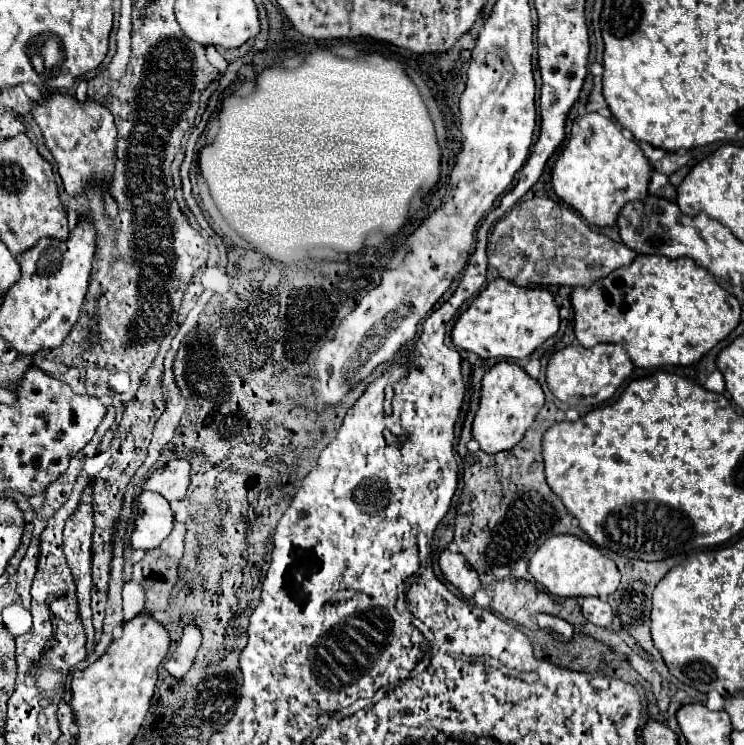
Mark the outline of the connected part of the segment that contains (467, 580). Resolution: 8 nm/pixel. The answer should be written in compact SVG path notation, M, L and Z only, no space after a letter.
M445 550L439 558L439 566L441 566L445 578L451 584L455 584L467 600L471 600L473 594L481 588L481 580L479 580L477 570L469 566L469 562L465 560L463 554L459 554L459 552L453 554L451 550Z

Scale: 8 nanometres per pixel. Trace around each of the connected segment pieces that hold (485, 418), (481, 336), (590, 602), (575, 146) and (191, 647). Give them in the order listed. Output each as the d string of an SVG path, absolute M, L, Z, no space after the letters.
M499 362L483 376L481 404L473 420L473 438L487 454L509 450L525 436L543 404L545 394L537 380L533 380L521 366L513 362Z
M497 278L479 292L471 306L459 316L453 326L451 342L457 348L475 352L481 358L527 358L547 338L551 338L561 324L559 306L547 288L521 288L509 280Z
M583 598L583 606L581 606L583 616L595 624L595 626L609 626L613 620L613 612L607 600L601 598Z
M587 114L573 122L569 142L565 144L563 152L559 154L559 158L551 170L551 178L553 178L551 182L553 182L557 196L563 198L569 206L573 206L589 224L613 226L627 202L645 200L645 196L649 196L647 188L651 182L651 172L653 172L653 164L643 154L643 150L639 148L639 144L635 140L627 140L609 118L605 118L601 114Z
M189 622L183 628L183 638L179 648L171 654L171 658L165 662L165 668L175 678L183 678L187 670L193 666L197 650L201 646L201 628L195 622Z

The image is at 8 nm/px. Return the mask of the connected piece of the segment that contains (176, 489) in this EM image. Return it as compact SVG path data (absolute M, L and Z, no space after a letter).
M177 458L155 470L143 484L143 490L163 494L169 502L181 500L191 484L191 464L187 458Z

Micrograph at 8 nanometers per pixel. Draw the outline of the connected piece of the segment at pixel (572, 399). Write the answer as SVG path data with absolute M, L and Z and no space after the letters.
M571 344L549 358L547 386L555 398L573 408L599 406L617 392L617 388L631 376L631 372L633 372L633 362L621 344L597 344L593 348Z

